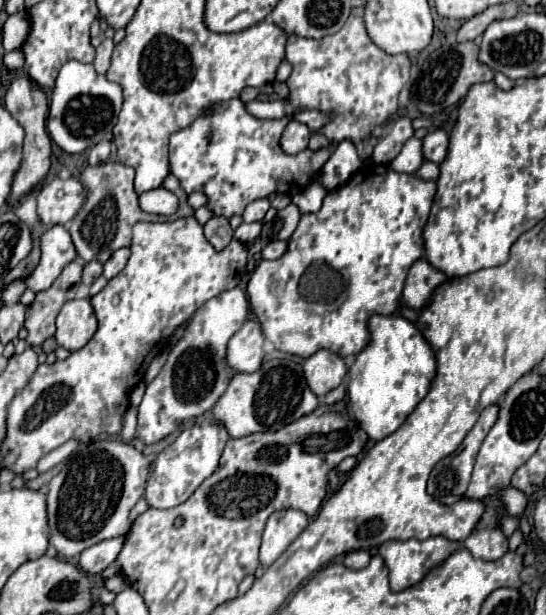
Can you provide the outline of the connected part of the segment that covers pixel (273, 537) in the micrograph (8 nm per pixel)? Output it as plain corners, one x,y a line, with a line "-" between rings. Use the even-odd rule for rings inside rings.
287,508
287,510
273,512
267,520
263,542
259,548
261,568
271,566
287,550
287,546
307,528
307,524
309,524
309,518
301,514
301,510

